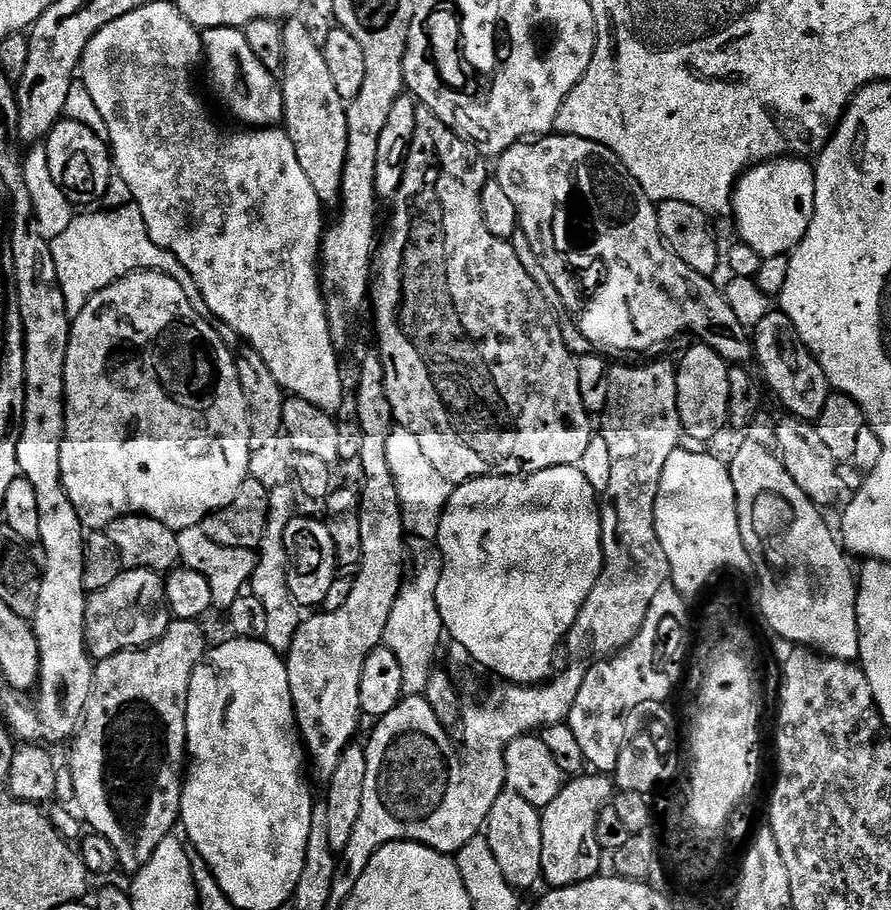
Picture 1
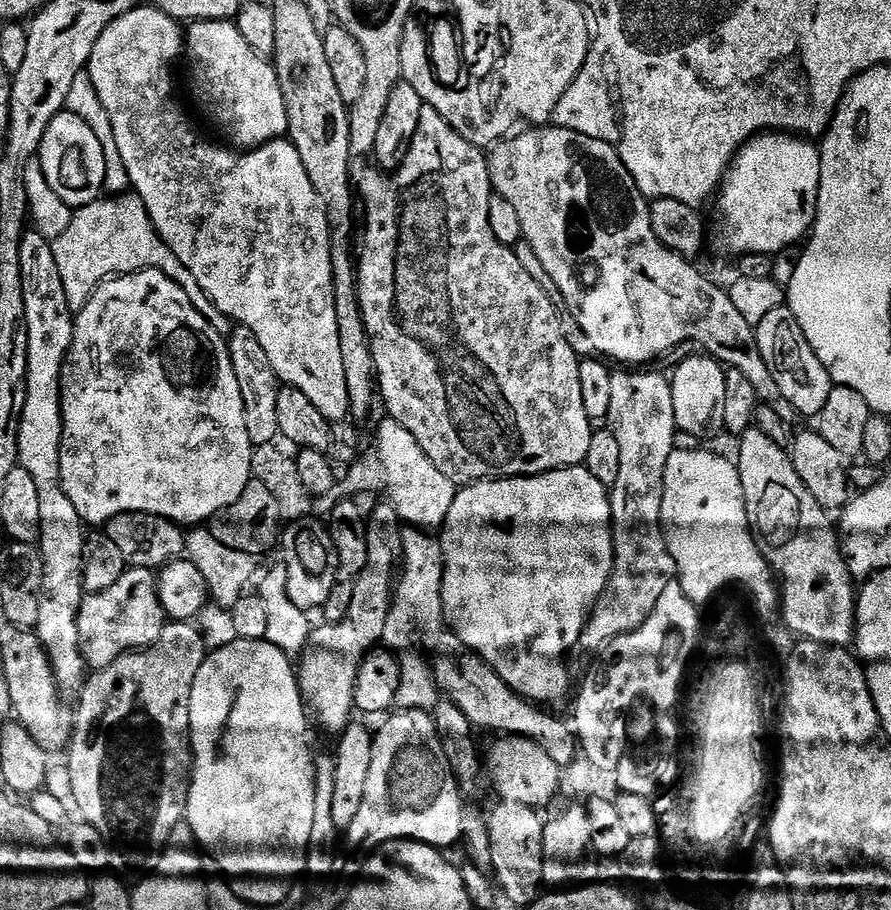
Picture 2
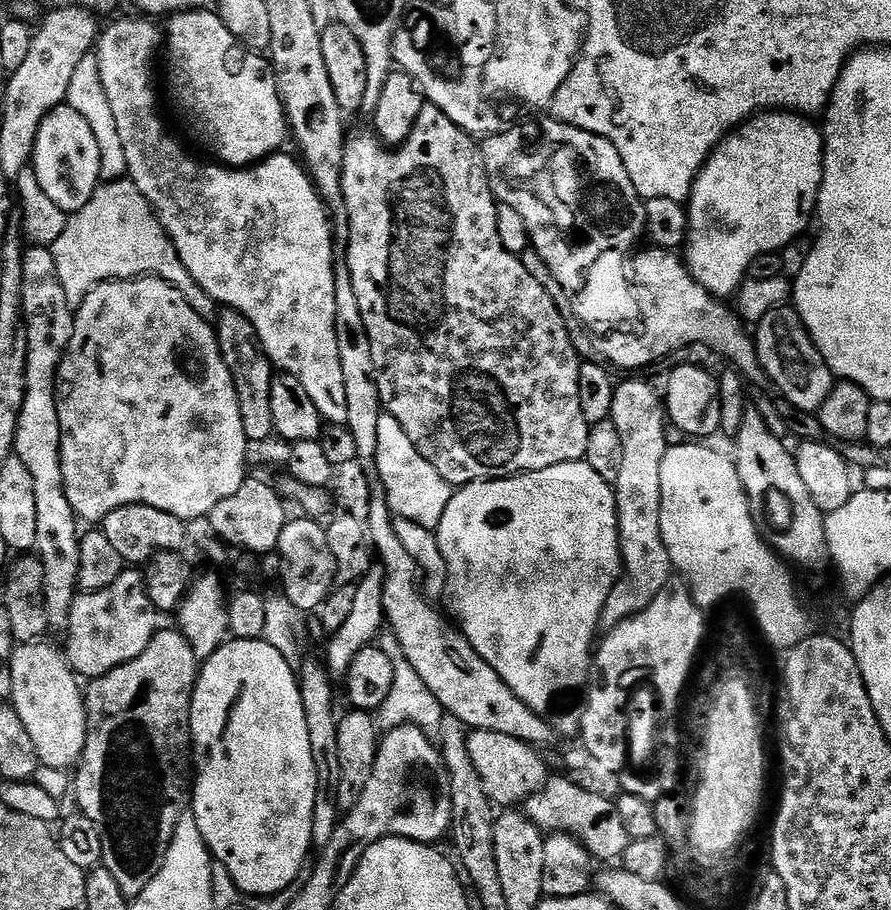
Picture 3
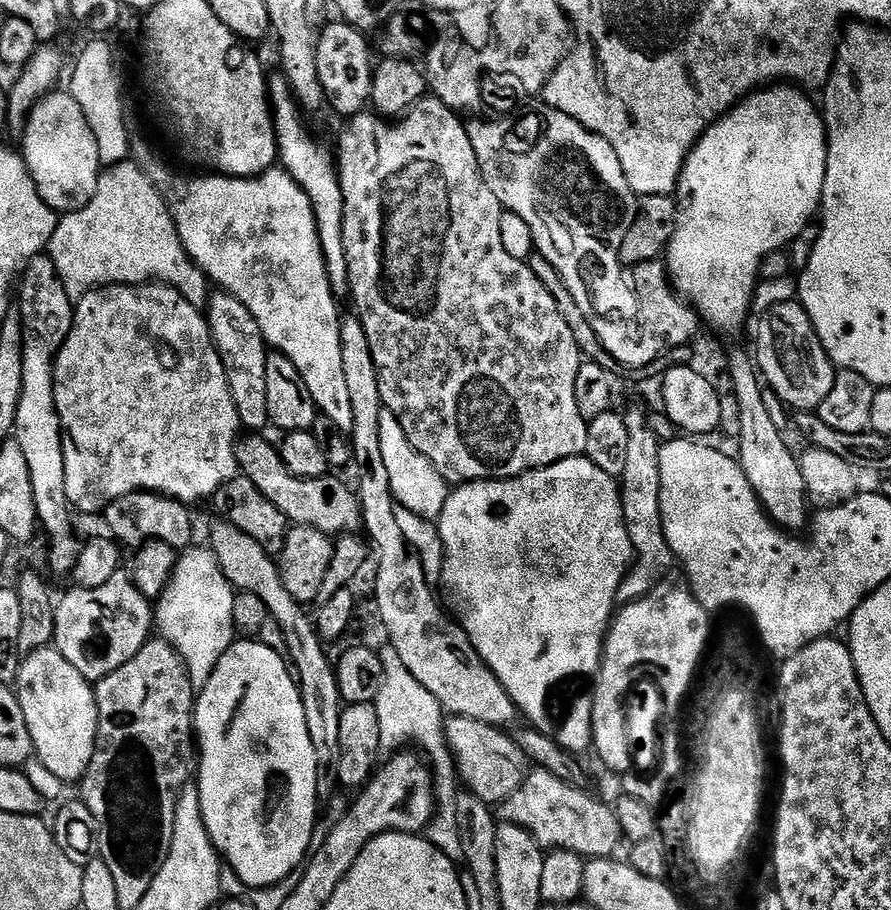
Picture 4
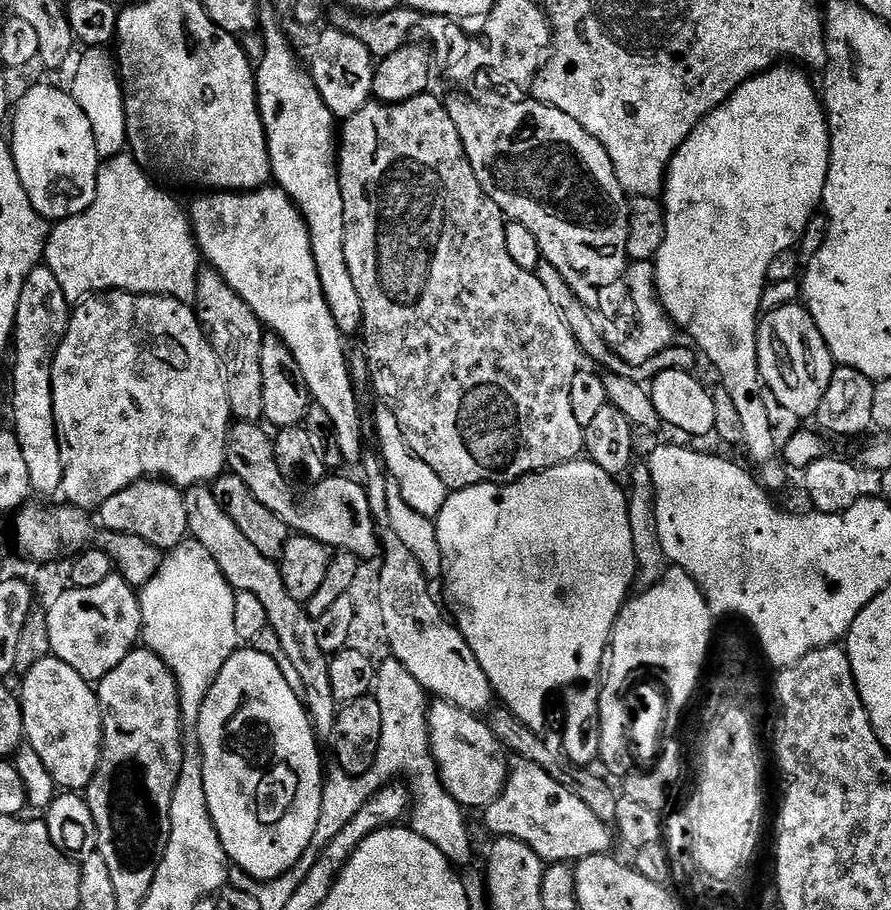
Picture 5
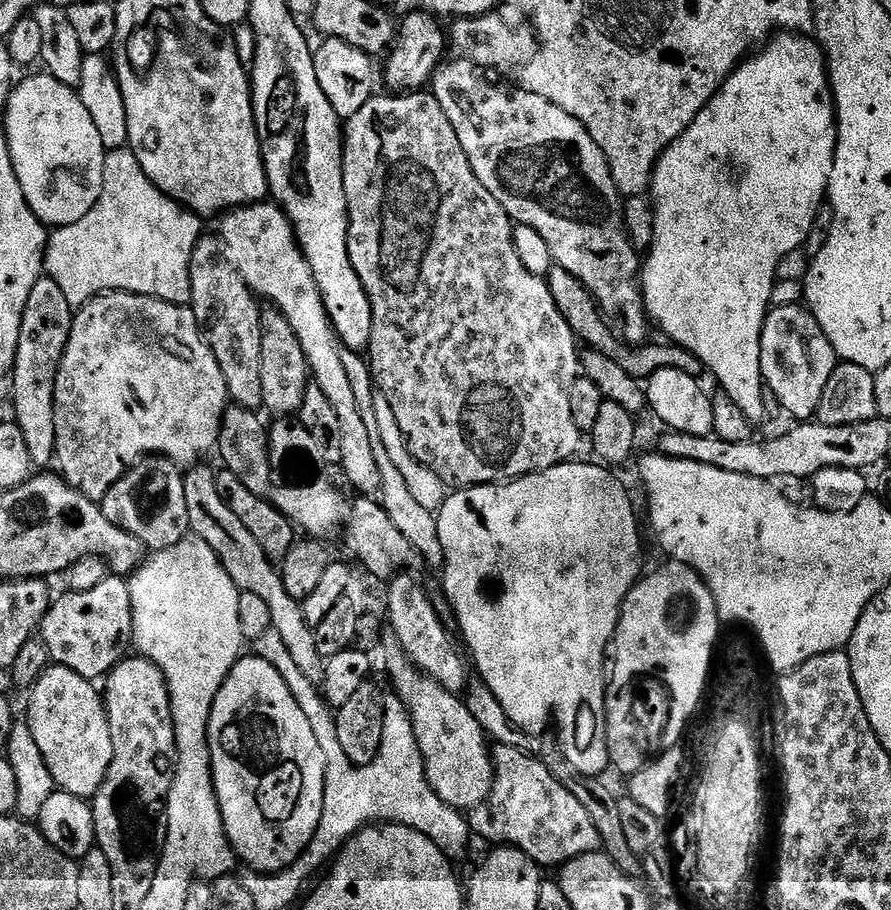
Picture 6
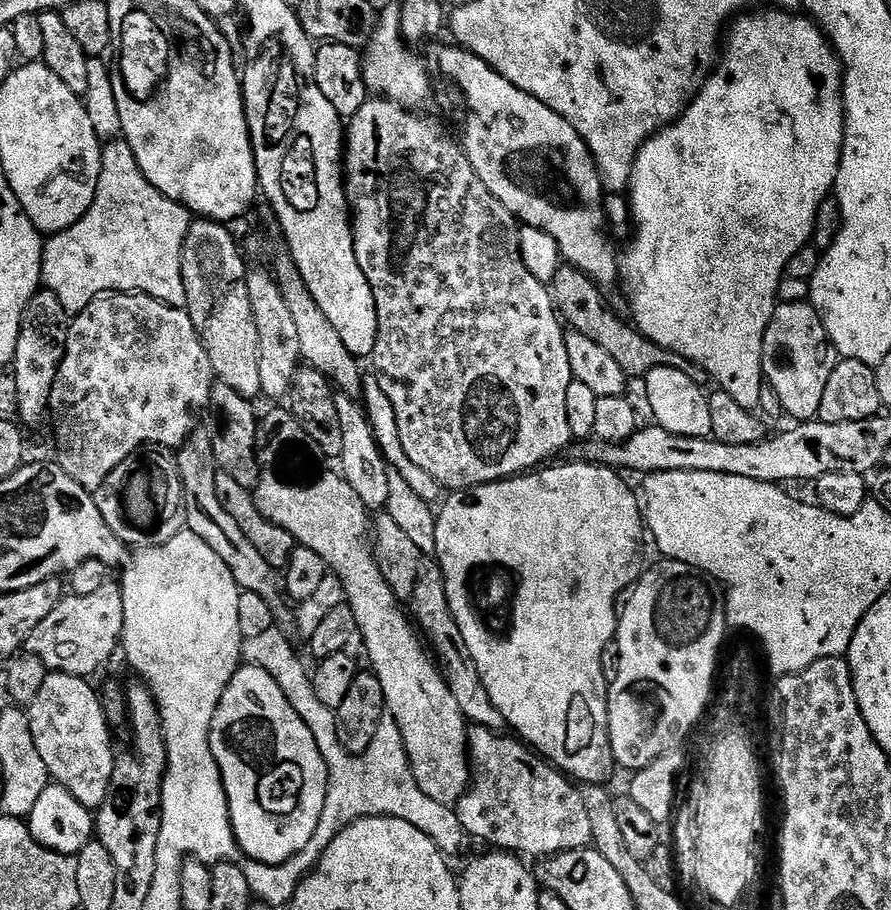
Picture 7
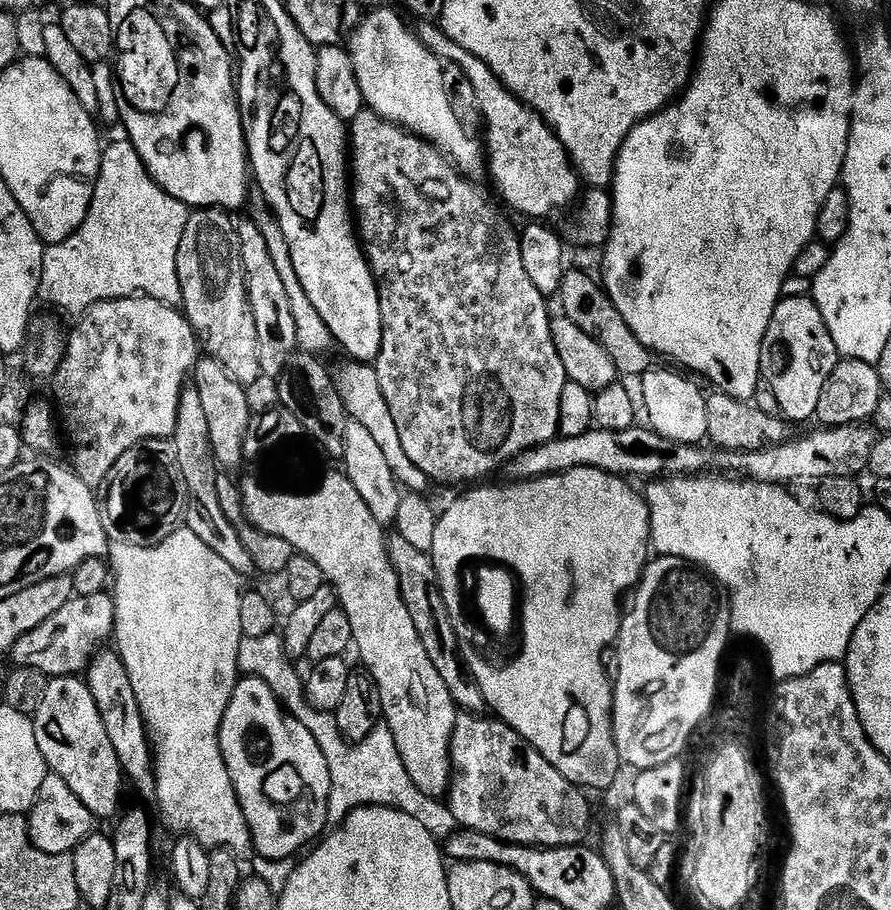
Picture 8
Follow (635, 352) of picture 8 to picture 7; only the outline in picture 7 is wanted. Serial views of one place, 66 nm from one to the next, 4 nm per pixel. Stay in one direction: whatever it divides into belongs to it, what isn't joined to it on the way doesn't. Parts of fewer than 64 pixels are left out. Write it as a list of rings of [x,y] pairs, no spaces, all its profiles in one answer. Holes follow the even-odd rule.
[[[562,266],[558,274],[554,274],[550,285],[552,293],[552,303],[556,306],[556,311],[562,317],[563,323],[569,329],[578,334],[590,338],[595,345],[602,346],[612,358],[618,362],[619,369],[623,370],[628,378],[640,376],[647,377],[650,370],[655,368],[673,368],[682,370],[690,378],[690,382],[701,386],[707,385],[710,378],[702,366],[682,358],[682,354],[674,354],[646,338],[627,319],[624,320],[608,305],[605,293],[586,273],[571,266]]]

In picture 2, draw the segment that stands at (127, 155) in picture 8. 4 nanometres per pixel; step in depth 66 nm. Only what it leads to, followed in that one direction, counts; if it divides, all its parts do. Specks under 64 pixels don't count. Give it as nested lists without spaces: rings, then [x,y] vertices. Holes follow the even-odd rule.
[[[135,194],[128,196],[105,195],[99,200],[90,202],[86,206],[75,209],[72,213],[70,226],[57,240],[52,241],[54,262],[58,262],[58,275],[62,277],[62,287],[66,290],[66,302],[75,314],[83,310],[86,302],[92,297],[96,287],[113,276],[128,276],[132,272],[145,272],[147,268],[158,270],[166,274],[182,290],[186,290],[186,298],[214,326],[217,336],[229,337],[234,327],[233,321],[210,302],[210,298],[198,286],[194,274],[178,262],[176,255],[162,242],[156,227],[150,222],[150,214],[142,202],[142,198]]]

